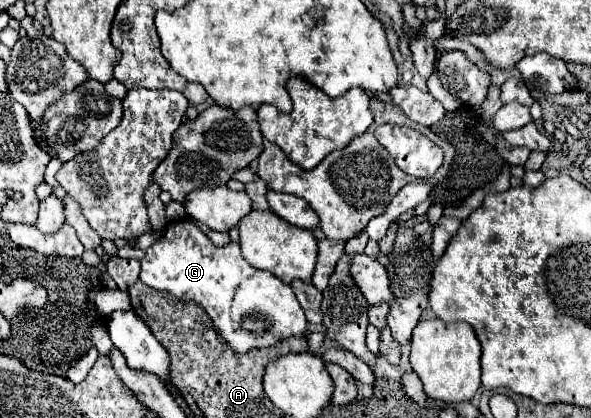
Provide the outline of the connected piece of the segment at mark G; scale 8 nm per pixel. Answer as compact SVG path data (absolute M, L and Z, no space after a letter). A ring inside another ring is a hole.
M175 219L167 223L167 233L145 251L145 257L141 259L141 275L139 279L157 289L157 291L169 291L175 297L183 301L195 301L199 303L209 317L213 319L217 331L225 339L225 343L235 349L235 351L249 351L253 347L269 347L275 345L277 341L289 337L289 335L305 335L307 329L307 319L303 315L303 309L299 307L295 293L291 291L289 285L283 281L275 279L267 271L259 271L251 267L243 255L239 243L227 243L223 247L217 247L211 243L211 239L189 219Z

